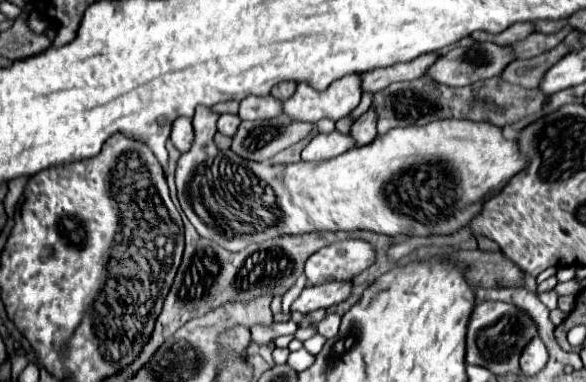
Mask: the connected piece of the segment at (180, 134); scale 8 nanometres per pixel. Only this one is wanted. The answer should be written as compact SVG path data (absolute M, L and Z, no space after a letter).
M178 117L172 125L172 135L170 135L174 147L180 153L186 153L192 147L194 141L194 131L192 131L192 119L188 117Z

